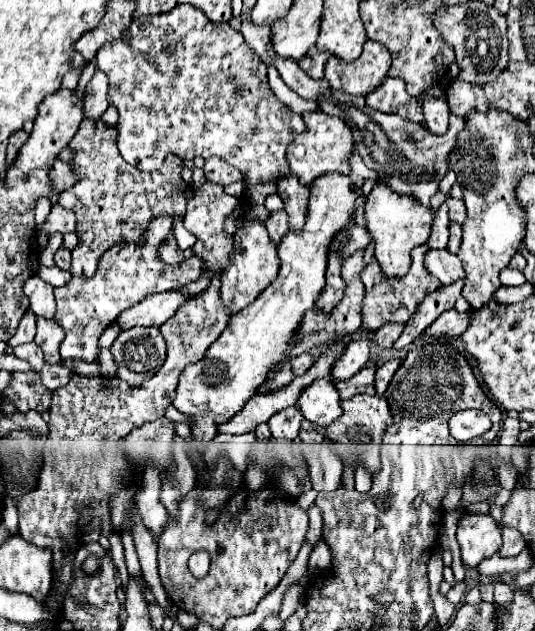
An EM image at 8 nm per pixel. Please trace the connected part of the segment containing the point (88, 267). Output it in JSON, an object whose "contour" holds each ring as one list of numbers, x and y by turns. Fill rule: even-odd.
{"contour":[[84,119,68,149,74,153,70,167,76,171,78,181,58,197,58,203,72,209,78,219,78,245,72,249,72,275,92,277,100,257,116,243,144,243,148,223,156,215,168,215,170,219,184,217,194,187,182,181,180,173,184,167,178,155,168,155,160,171,138,171,120,159,120,151,116,151,116,127,106,125,102,119]]}

